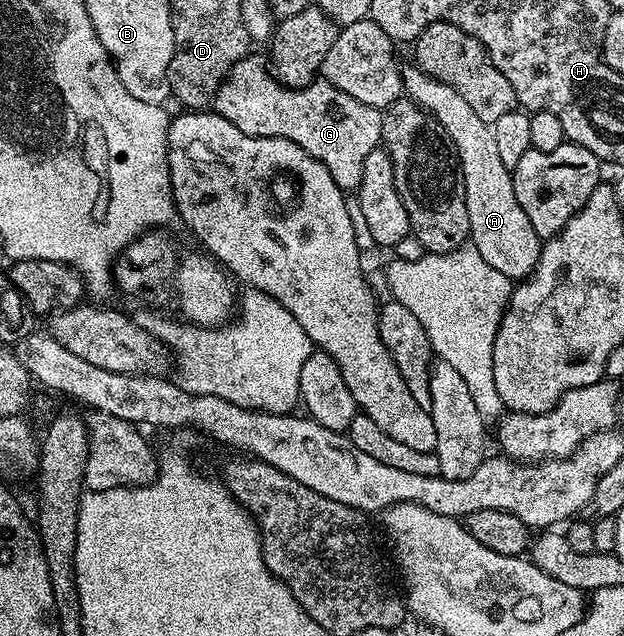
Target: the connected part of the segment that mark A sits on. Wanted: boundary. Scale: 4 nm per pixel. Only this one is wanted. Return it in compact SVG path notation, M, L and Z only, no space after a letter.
M417 65L404 68L403 91L433 116L461 162L471 246L480 253L483 261L487 261L487 265L491 265L491 269L499 269L503 277L511 281L528 280L541 256L543 241L535 229L531 229L523 205L519 205L515 198L513 172L499 158L492 126L481 121L451 85L437 80Z

